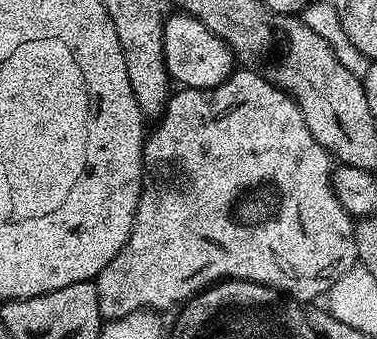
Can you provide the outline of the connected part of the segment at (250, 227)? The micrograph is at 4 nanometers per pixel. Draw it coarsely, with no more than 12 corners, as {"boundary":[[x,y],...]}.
{"boundary":[[250,67],[172,92],[107,321],[357,264],[333,158]]}

